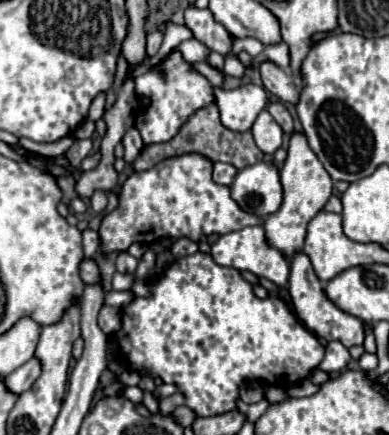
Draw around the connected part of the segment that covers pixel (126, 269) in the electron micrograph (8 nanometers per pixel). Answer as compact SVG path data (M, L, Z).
M118 253L116 269L118 269L120 273L134 273L136 265L138 265L138 261L136 261L132 255L128 255L128 253Z

